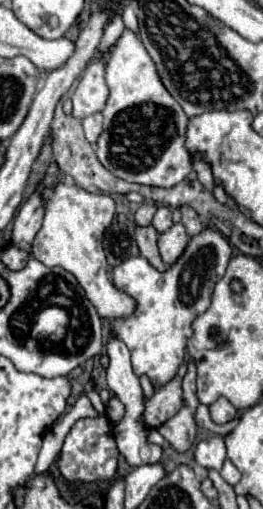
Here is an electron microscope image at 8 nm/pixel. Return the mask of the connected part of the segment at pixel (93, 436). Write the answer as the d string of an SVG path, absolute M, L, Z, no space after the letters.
M96 391L88 393L92 405L100 411L100 417L96 419L80 419L66 435L62 453L60 453L60 471L68 481L104 481L116 477L116 465L118 465L118 449L112 435L110 421L106 417L106 407Z

